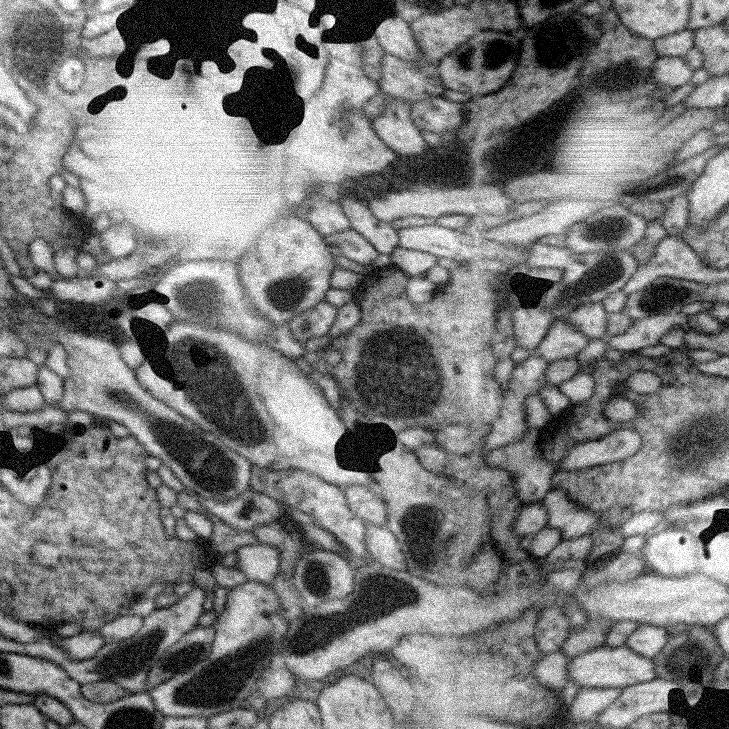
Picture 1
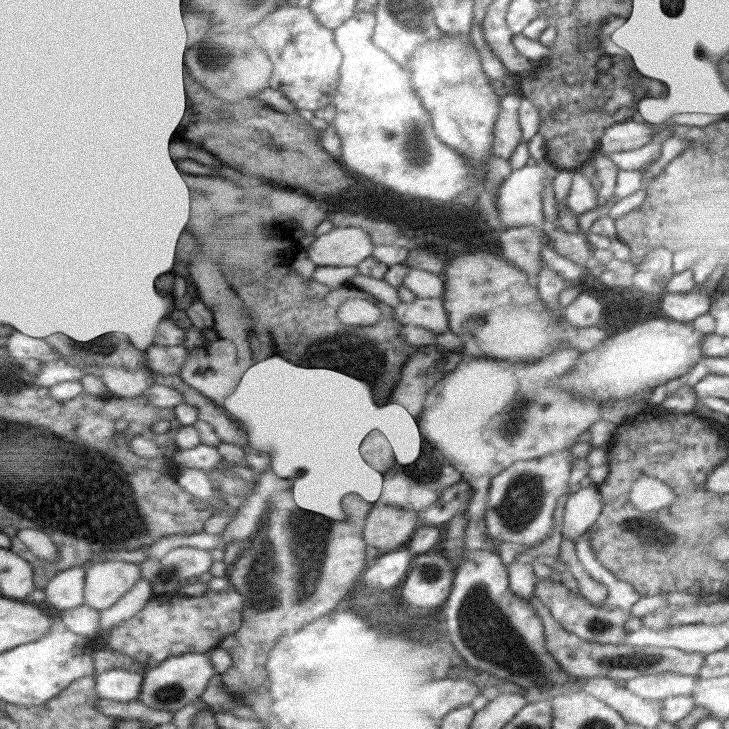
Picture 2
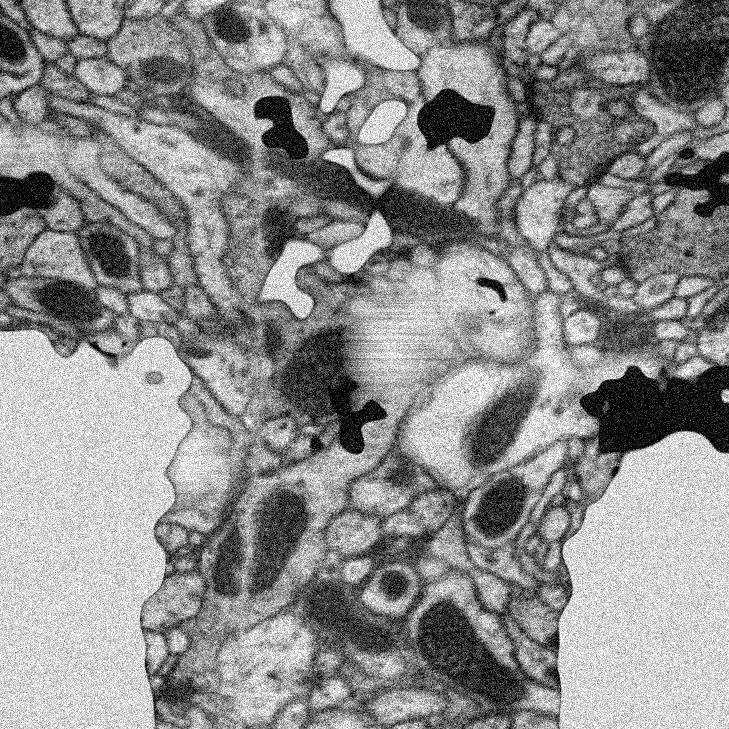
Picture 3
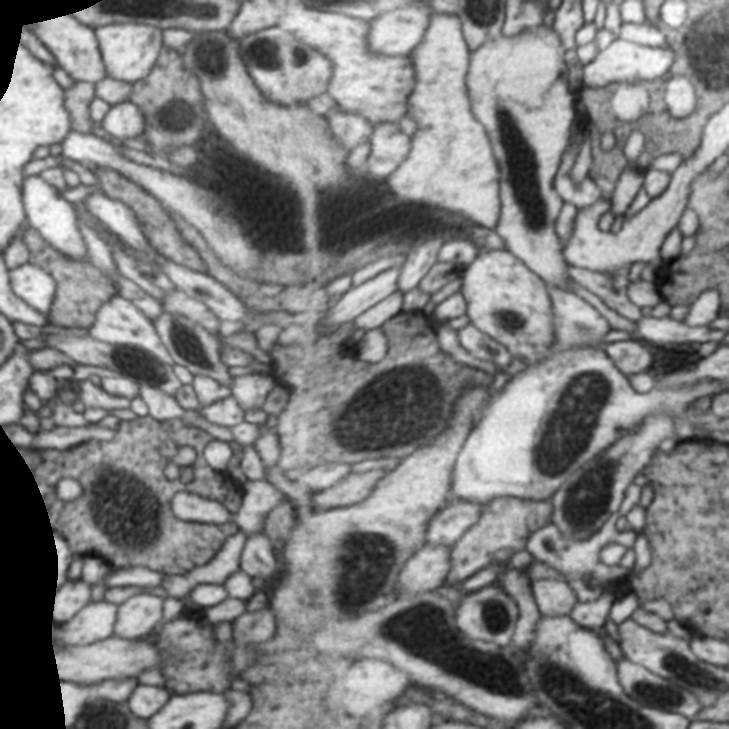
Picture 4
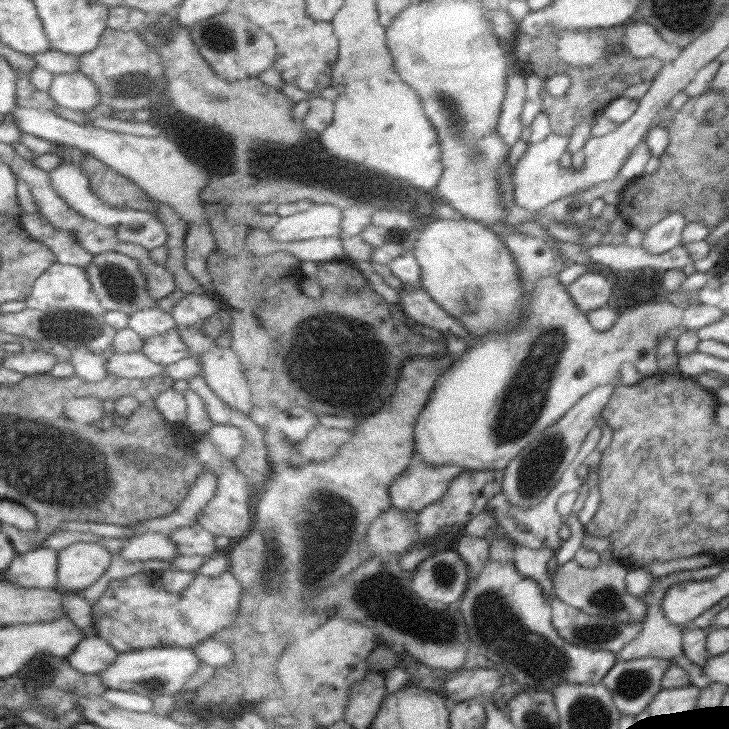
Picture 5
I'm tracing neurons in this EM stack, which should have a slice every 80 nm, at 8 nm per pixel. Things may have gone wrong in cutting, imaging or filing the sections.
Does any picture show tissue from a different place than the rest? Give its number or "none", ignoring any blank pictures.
none

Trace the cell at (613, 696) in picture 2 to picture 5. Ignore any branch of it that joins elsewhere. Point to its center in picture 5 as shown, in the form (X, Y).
(634, 684)

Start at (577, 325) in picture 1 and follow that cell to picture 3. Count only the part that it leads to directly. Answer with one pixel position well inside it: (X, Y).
(146, 306)

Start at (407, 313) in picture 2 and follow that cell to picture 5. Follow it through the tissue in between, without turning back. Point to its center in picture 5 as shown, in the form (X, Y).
(421, 308)

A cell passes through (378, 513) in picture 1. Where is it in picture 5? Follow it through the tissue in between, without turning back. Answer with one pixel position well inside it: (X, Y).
(422, 486)

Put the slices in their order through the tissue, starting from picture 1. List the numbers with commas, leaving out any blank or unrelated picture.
1, 4, 5, 3, 2

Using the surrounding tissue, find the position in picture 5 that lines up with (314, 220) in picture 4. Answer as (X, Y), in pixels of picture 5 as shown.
(245, 153)

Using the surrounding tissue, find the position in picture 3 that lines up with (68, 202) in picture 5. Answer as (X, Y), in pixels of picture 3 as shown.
(70, 173)

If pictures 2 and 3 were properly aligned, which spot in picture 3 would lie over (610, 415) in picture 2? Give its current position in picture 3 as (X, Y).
(585, 430)

